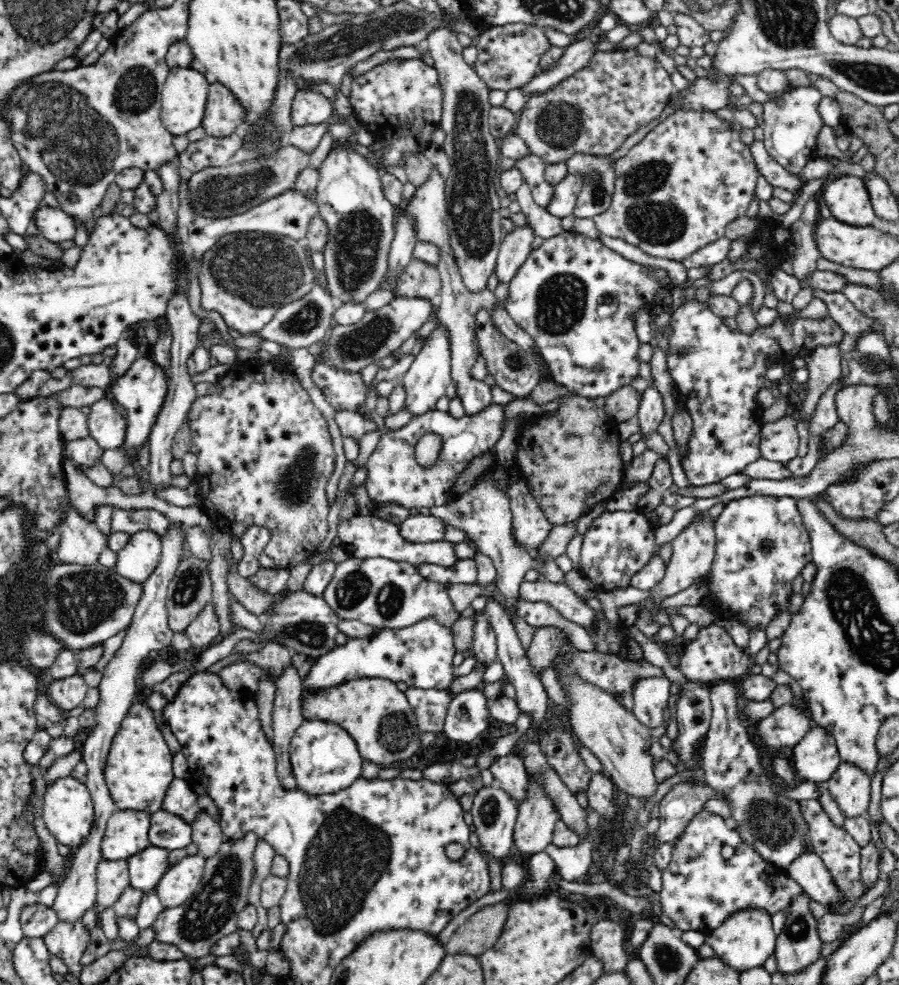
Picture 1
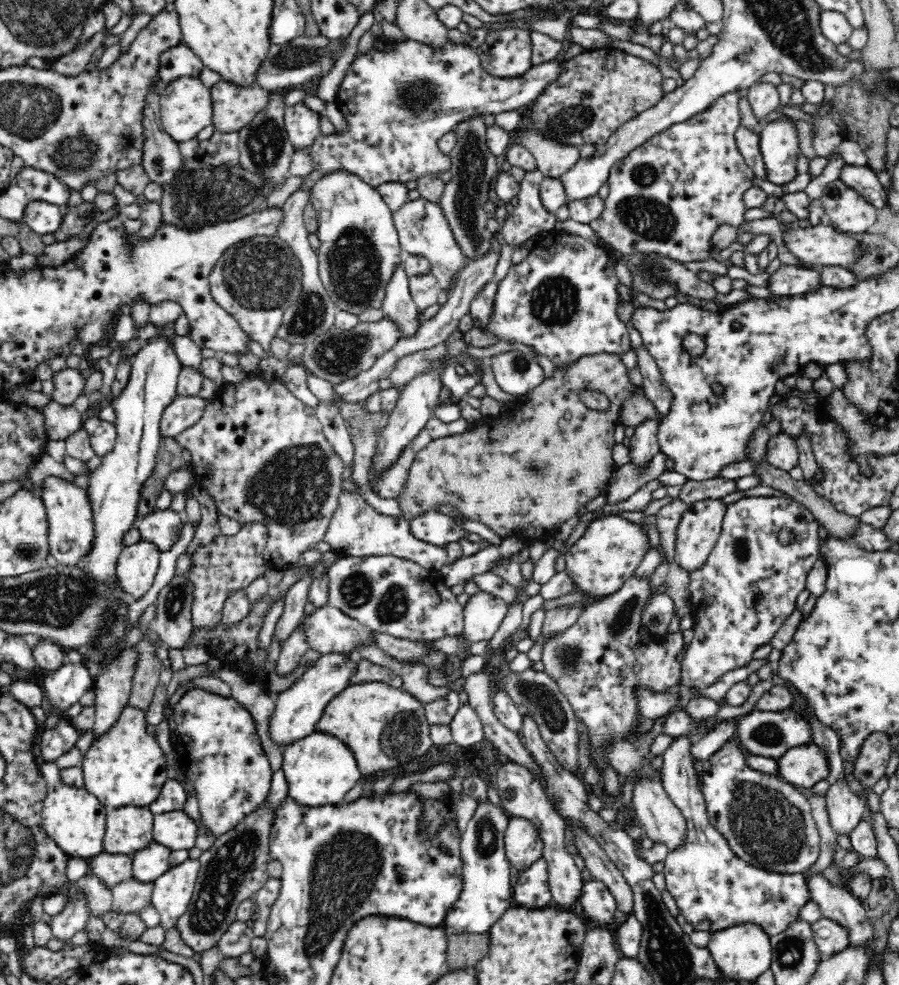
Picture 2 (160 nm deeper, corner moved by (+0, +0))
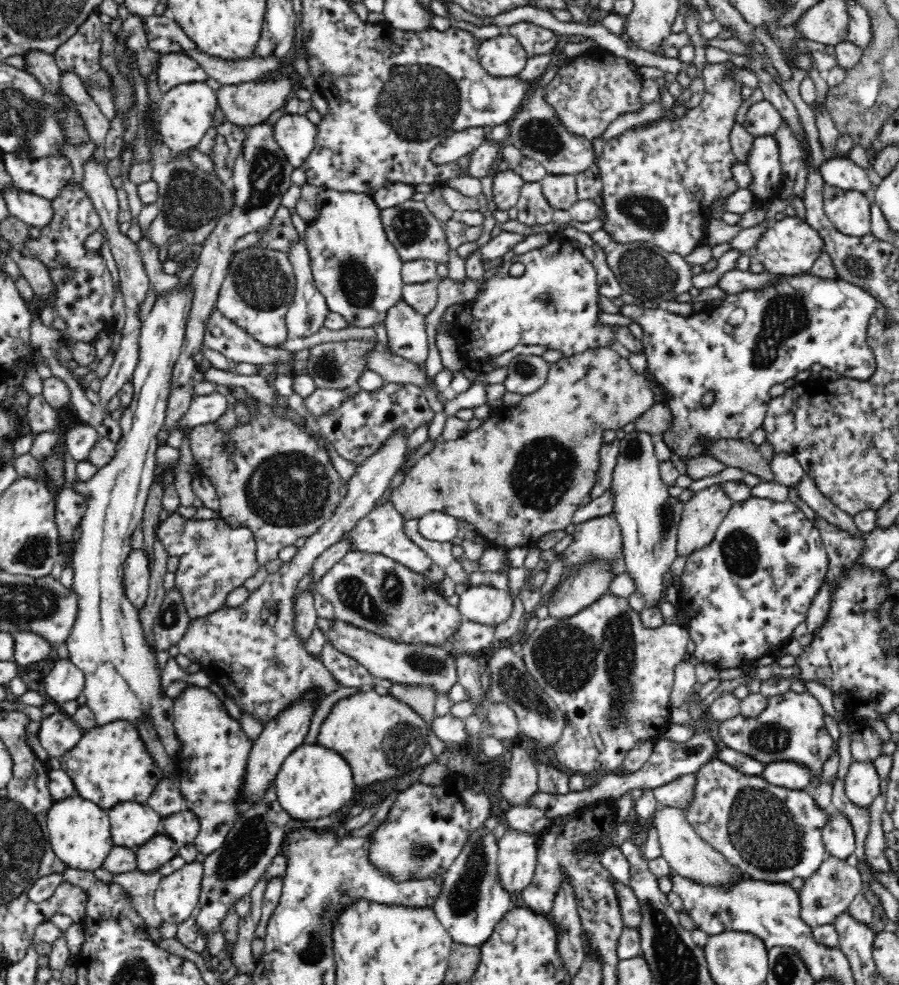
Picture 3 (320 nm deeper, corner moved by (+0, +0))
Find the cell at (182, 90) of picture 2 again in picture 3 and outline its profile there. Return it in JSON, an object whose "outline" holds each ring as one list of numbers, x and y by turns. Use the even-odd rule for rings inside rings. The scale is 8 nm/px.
{"outline":[[191,82,175,86,163,93,159,106,158,133,172,153,180,153,196,148,214,122,217,107,217,92,205,82]]}

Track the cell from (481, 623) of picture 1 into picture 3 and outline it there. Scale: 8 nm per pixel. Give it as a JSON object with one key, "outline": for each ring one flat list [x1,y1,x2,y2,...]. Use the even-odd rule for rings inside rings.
{"outline":[[482,584,468,586,459,596,458,607,466,620,498,625,510,618,514,599,510,592]]}

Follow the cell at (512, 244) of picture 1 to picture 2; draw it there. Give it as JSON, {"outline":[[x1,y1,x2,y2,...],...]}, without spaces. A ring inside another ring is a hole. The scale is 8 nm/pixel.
{"outline":[[538,169,530,172,525,171,524,178,519,182,519,194,517,195,518,206,516,206,513,214,508,216,501,231,504,236,504,243,514,246,520,245,529,239,532,240,533,238,553,233,555,231,557,218,554,213,548,213,544,209,542,200,540,199,539,188,544,177,545,176]]}

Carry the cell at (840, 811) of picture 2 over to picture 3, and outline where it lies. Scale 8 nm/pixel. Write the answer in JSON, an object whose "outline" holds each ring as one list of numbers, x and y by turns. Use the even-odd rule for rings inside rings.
{"outline":[[831,814,828,826,822,830,822,842,828,856,851,860,855,852,855,836,849,820,842,814]]}

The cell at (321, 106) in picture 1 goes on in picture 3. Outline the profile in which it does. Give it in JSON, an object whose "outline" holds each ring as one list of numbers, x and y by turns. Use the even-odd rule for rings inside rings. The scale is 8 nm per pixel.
{"outline":[[282,114,272,133,292,168,302,167,315,146,316,125,308,121,306,115]]}

